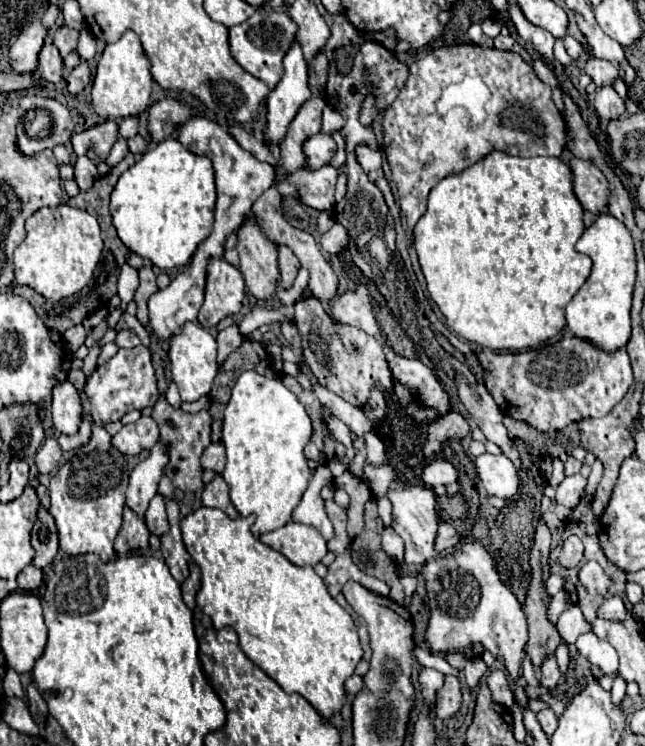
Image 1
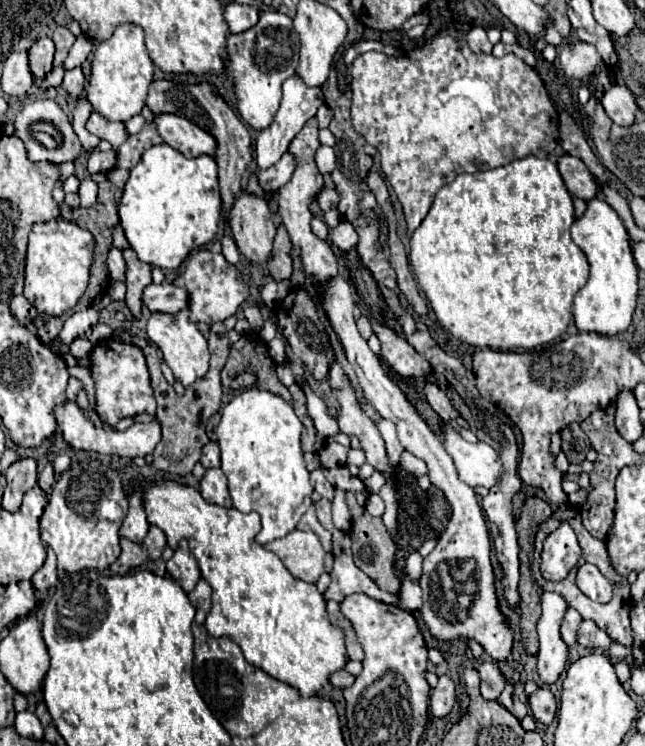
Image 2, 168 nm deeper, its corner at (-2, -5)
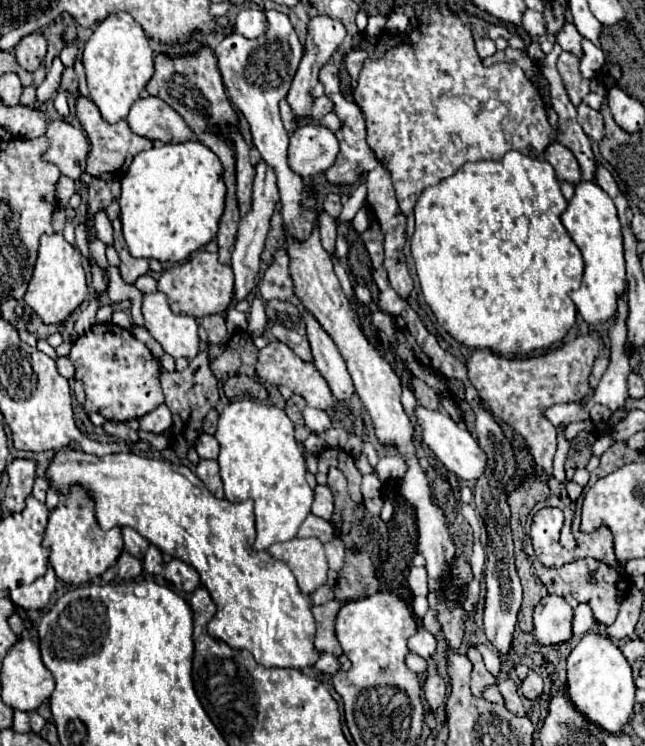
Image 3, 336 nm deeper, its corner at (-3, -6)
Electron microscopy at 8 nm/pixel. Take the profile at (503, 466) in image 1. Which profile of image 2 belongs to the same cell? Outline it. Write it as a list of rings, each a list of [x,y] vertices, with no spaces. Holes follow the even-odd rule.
[[[442,424],[438,434],[446,452],[452,456],[458,478],[468,486],[492,488],[502,476],[502,462],[494,448],[484,442],[466,442],[450,424]]]

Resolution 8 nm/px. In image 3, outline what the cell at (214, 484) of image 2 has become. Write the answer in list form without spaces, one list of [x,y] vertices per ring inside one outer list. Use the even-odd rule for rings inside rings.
[[[203,459],[199,465],[197,465],[197,477],[205,483],[205,487],[217,497],[221,499],[223,497],[223,481],[219,477],[219,463],[217,461],[207,461]]]

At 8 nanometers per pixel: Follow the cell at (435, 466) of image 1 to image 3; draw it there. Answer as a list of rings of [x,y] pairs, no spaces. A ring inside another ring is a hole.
[[[387,455],[377,465],[377,475],[381,481],[387,481],[389,477],[401,479],[407,473],[407,461],[401,455]]]

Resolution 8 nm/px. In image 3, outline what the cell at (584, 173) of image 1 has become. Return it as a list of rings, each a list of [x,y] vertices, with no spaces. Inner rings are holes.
[[[553,141],[551,147],[547,147],[547,151],[545,151],[545,159],[553,165],[559,181],[567,181],[571,185],[579,185],[583,181],[579,163],[577,163],[575,155],[565,145]]]

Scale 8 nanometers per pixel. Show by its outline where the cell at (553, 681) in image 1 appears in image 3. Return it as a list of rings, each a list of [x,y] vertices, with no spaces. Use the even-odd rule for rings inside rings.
[[[547,595],[543,597],[533,613],[535,639],[539,645],[559,645],[571,639],[571,619],[573,609],[563,597]]]

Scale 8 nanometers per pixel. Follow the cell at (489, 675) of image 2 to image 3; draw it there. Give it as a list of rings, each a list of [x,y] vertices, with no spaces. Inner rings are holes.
[[[469,647],[467,651],[467,657],[469,661],[473,663],[473,675],[471,675],[471,693],[475,697],[483,697],[483,691],[485,687],[489,685],[497,685],[497,679],[485,669],[485,663],[483,663],[483,657],[481,653],[475,649],[475,647]]]

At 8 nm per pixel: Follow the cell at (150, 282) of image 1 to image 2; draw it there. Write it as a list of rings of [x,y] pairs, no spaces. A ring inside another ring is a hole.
[[[126,248],[124,252],[126,260],[126,304],[134,318],[140,318],[142,314],[142,290],[152,282],[152,266],[146,262],[140,262],[132,248]]]

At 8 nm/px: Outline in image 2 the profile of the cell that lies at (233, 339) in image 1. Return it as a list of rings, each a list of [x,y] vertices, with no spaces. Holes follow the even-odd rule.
[[[214,322],[210,326],[208,346],[210,346],[210,370],[206,372],[206,378],[200,378],[198,382],[194,382],[194,386],[186,386],[186,390],[184,390],[182,396],[178,396],[174,392],[172,384],[168,384],[166,378],[162,376],[160,362],[158,362],[158,354],[156,354],[156,346],[154,344],[148,344],[144,348],[144,356],[146,356],[148,370],[150,370],[150,378],[152,378],[154,396],[156,396],[156,402],[158,402],[156,420],[162,426],[162,440],[154,448],[154,466],[158,470],[168,470],[170,474],[184,476],[186,470],[192,470],[194,464],[200,460],[202,446],[208,442],[206,422],[208,422],[208,418],[214,412],[220,410],[220,398],[222,398],[220,370],[222,370],[222,366],[224,366],[224,362],[228,358],[228,352],[230,352],[228,330],[224,328],[222,322]]]

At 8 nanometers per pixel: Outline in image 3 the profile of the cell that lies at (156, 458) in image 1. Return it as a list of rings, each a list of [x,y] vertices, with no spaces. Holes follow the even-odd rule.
[[[123,527],[121,533],[123,533],[123,539],[125,539],[125,549],[127,549],[131,555],[143,559],[145,551],[147,551],[147,547],[149,547],[149,541],[147,541],[143,535],[139,535],[135,529],[129,529],[129,527]]]

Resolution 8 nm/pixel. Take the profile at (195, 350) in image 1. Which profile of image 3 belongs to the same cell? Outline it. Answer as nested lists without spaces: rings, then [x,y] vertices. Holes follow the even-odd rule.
[[[159,291],[145,295],[143,317],[147,331],[173,359],[185,357],[187,361],[191,361],[197,357],[201,343],[197,335],[197,321],[189,315],[175,315],[169,307],[167,295]]]

